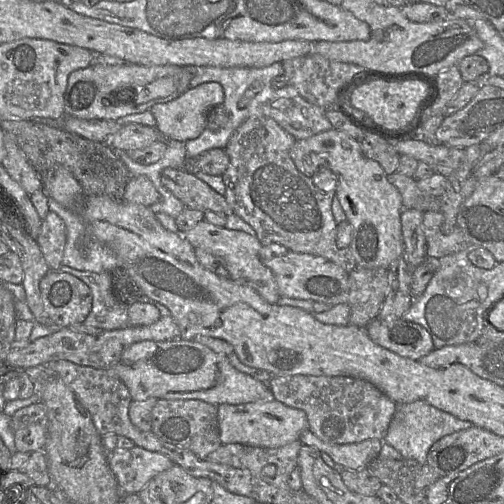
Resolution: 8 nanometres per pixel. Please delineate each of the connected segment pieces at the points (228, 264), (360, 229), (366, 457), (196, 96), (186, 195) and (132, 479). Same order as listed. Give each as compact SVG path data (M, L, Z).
M200 221L192 229L182 233L194 248L202 248L218 258L230 273L230 278L238 283L254 289L270 304L277 304L281 298L273 272L263 264L260 258L260 249L263 244L257 236L253 237L240 230L230 230L218 227L209 221Z
M332 128L309 138L296 140L291 158L298 170L312 177L321 167L331 169L338 178L335 196L353 227L350 249L357 266L389 269L404 254L401 214L404 209L399 190L389 181L382 166L367 158L360 142Z
M310 429L304 430L298 439L302 445L327 453L340 469L362 470L379 457L384 441L368 439L352 444L331 444L321 440Z
M218 82L202 83L189 88L178 98L163 104L154 105L150 111L156 120L156 129L167 140L186 142L197 138L207 128L207 114L224 101L224 90Z
M184 168L164 169L161 181L186 208L203 212L213 211L225 214L227 217L233 213L233 209L223 195Z
M136 445L128 450L116 449L109 454L108 462L124 494L138 494L151 479L174 464L168 456Z

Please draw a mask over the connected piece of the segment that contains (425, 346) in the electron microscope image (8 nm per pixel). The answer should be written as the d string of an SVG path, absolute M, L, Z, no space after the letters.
M375 318L365 329L376 344L412 360L419 360L435 349L432 336L424 327L403 318Z

